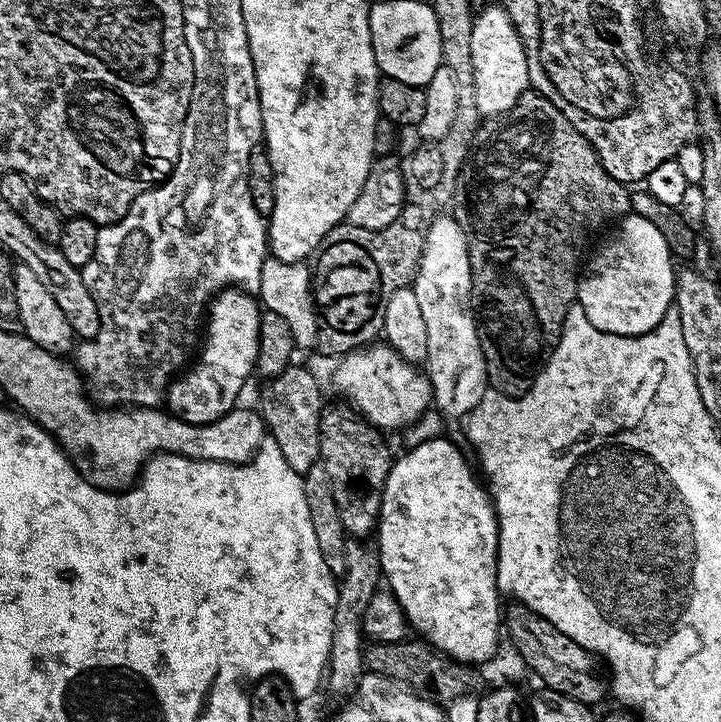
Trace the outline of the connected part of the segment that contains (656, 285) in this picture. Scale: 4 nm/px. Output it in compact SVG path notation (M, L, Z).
M629 214L612 230L604 245L587 257L576 281L575 303L586 314L590 326L598 330L612 336L641 336L654 330L673 307L677 274L677 269L672 268L674 257L666 238L662 238L662 230L646 222L646 218Z

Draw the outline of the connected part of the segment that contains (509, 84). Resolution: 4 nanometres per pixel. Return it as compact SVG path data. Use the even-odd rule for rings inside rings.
M485 7L473 19L470 58L474 62L474 98L481 117L491 118L510 111L516 105L517 98L529 91L526 54L504 7Z

